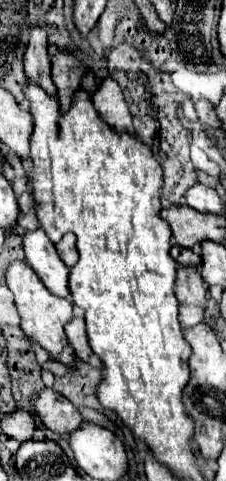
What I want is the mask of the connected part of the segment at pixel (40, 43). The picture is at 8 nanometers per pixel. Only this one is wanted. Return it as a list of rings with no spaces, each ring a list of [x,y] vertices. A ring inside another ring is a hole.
[[[30,28],[30,38],[24,52],[24,70],[30,80],[40,84],[48,94],[56,94],[50,78],[50,56],[48,56],[48,36],[42,28]]]

